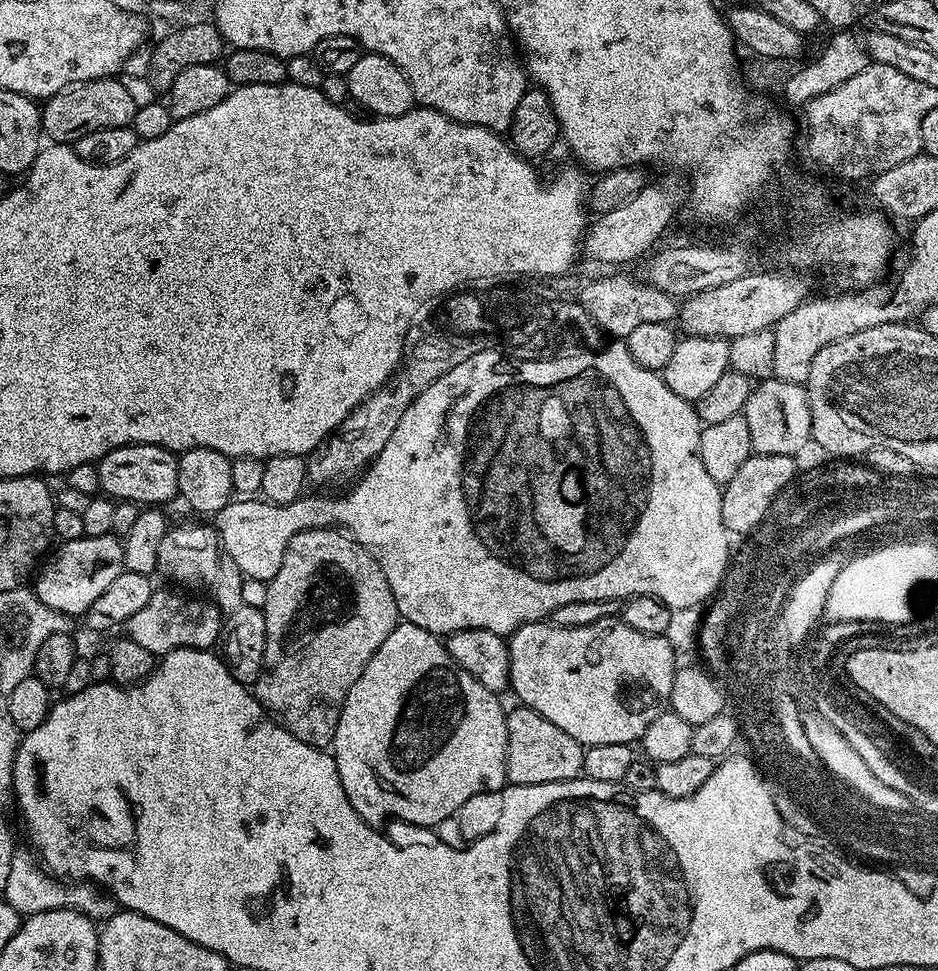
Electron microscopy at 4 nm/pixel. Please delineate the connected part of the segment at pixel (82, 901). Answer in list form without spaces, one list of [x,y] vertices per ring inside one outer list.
[[[24,846],[17,847],[14,862],[10,862],[10,874],[6,877],[6,890],[2,898],[7,904],[14,906],[14,910],[24,918],[42,914],[46,910],[72,908],[94,921],[105,922],[114,918],[118,911],[116,899],[97,885],[91,882],[65,882],[49,874],[42,867],[41,861]]]

